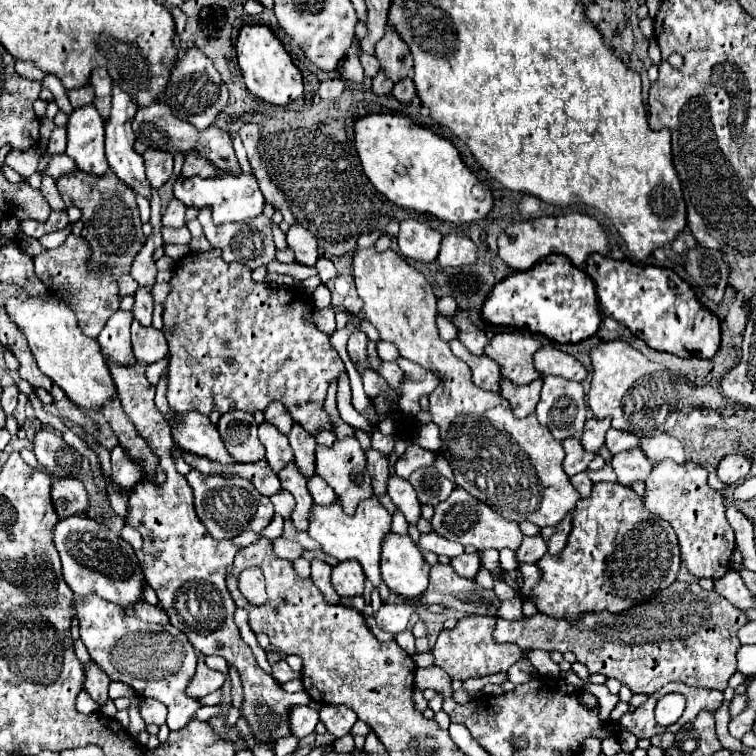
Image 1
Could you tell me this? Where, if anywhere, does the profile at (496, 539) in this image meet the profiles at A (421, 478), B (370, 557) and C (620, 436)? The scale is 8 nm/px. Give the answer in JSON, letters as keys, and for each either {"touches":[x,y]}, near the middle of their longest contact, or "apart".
{"A":{"touches":[446,497]},"B":"apart","C":"apart"}

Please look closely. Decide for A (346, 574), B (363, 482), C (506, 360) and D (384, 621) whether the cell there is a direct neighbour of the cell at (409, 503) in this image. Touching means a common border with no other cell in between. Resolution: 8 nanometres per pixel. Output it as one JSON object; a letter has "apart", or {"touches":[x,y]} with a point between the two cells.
{"A":"apart","B":"apart","C":"apart","D":"apart"}

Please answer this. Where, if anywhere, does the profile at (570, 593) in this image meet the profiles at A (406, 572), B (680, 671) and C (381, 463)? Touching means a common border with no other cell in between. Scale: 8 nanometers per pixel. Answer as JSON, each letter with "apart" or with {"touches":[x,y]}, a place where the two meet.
{"A":"apart","B":{"touches":[605,610]},"C":"apart"}

